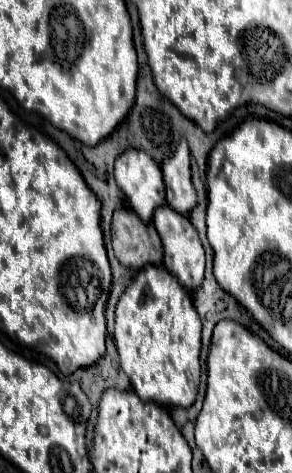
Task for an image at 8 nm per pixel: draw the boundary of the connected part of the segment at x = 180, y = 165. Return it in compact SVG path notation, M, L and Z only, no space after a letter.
M181 139L179 147L175 149L175 155L167 159L167 163L161 163L163 181L165 181L165 199L167 203L187 215L195 207L195 189L191 185L191 155L187 141Z

